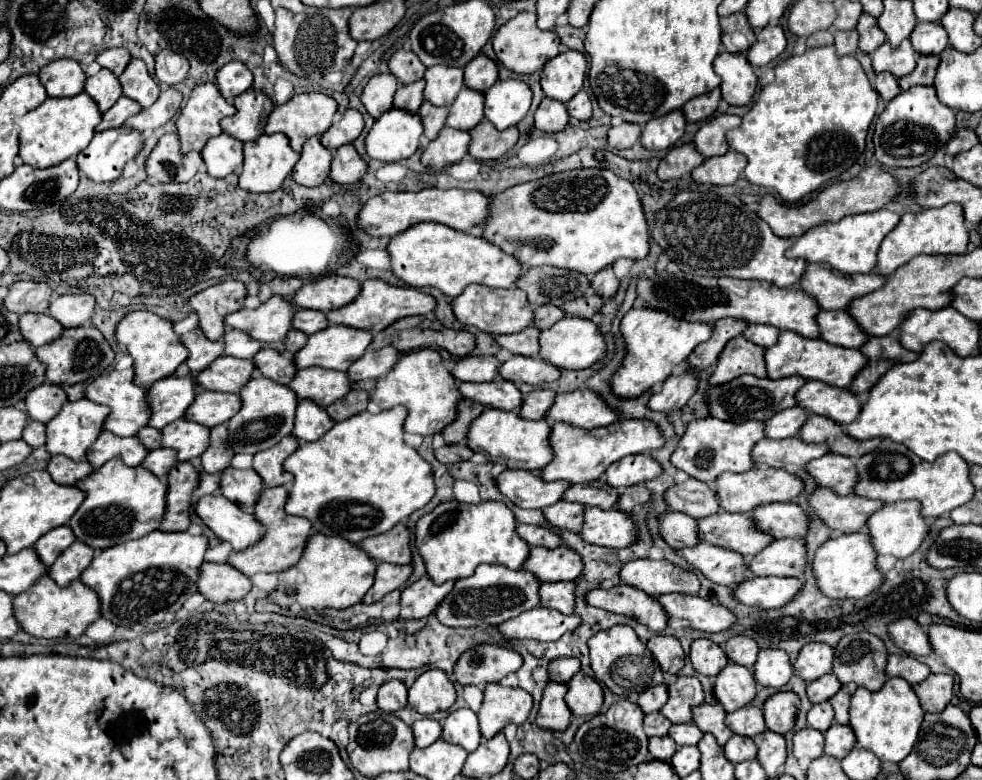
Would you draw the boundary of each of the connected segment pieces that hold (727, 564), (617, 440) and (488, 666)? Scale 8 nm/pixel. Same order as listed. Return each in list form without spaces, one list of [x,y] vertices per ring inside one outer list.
[[[703,541],[695,549],[679,549],[679,555],[683,555],[695,569],[717,585],[737,587],[749,577],[749,565],[743,555],[719,545]]]
[[[619,419],[613,425],[607,427],[595,427],[595,429],[581,429],[573,427],[569,423],[555,423],[551,427],[551,447],[555,451],[553,461],[541,471],[541,477],[545,481],[571,481],[571,483],[587,483],[599,479],[607,467],[615,461],[619,461],[625,455],[635,453],[651,453],[655,449],[661,449],[665,445],[665,437],[657,423],[649,419]]]
[[[475,645],[467,649],[455,663],[455,679],[461,685],[483,687],[491,681],[501,681],[507,673],[517,671],[523,665],[523,657],[497,645]]]

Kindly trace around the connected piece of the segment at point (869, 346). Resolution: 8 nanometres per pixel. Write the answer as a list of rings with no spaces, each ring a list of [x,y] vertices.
[[[871,337],[861,351],[869,357],[869,363],[865,369],[859,371],[859,375],[851,383],[851,391],[855,395],[867,395],[871,387],[895,365],[901,361],[915,361],[919,353],[905,349],[897,339],[893,337]]]

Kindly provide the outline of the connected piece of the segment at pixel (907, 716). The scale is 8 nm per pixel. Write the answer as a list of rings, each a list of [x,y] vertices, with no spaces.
[[[901,677],[887,679],[885,685],[875,693],[859,687],[851,699],[849,715],[851,715],[849,723],[855,731],[857,743],[863,749],[875,753],[881,761],[893,763],[899,763],[909,755],[923,721],[923,709],[919,705],[919,699],[913,693],[911,685]]]

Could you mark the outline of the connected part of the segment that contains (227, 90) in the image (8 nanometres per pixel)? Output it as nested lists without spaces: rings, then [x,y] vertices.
[[[231,61],[217,71],[217,87],[227,101],[251,89],[251,83],[253,83],[251,71],[239,61]]]

